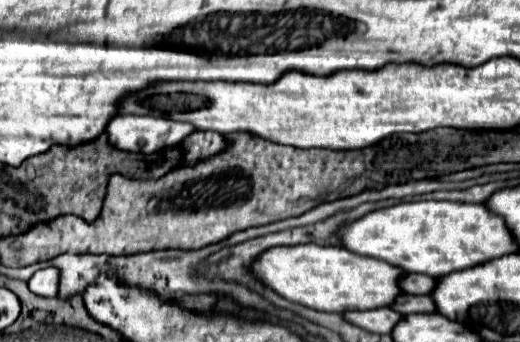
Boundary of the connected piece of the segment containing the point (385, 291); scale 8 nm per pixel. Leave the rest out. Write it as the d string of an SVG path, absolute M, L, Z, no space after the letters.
M300 244L272 248L264 252L254 264L252 272L280 296L324 312L348 312L348 310L372 310L392 306L394 298L402 294L400 278L402 268L396 268L384 260L360 256L348 252L344 246L318 246Z

